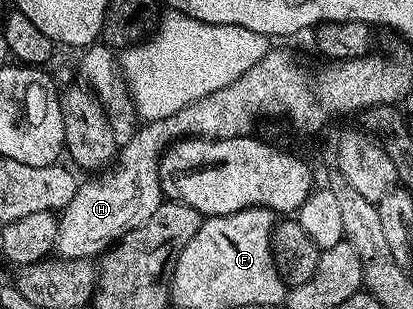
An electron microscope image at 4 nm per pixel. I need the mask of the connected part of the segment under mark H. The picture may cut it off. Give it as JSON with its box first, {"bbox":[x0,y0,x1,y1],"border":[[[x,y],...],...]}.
{"bbox":[55,51,325,260],"border":[[[264,51],[261,60],[245,70],[237,82],[229,82],[229,86],[177,110],[177,114],[169,118],[144,123],[143,129],[124,148],[122,145],[118,149],[113,163],[92,175],[95,176],[92,180],[84,179],[67,207],[62,209],[59,236],[55,239],[58,255],[71,260],[98,257],[126,232],[145,223],[165,203],[163,188],[159,185],[159,159],[167,144],[169,148],[184,138],[209,141],[241,138],[247,136],[247,130],[259,116],[287,114],[295,118],[299,126],[325,122],[324,105],[312,100],[306,85],[295,79],[291,66],[288,51]]]}

